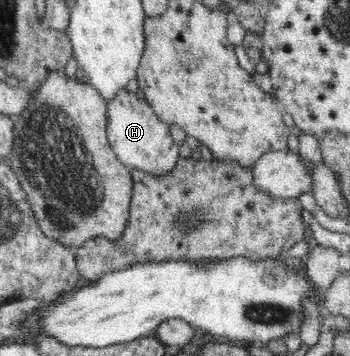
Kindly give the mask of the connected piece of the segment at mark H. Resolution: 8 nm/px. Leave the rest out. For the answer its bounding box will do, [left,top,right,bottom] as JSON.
[106,89,180,175]

